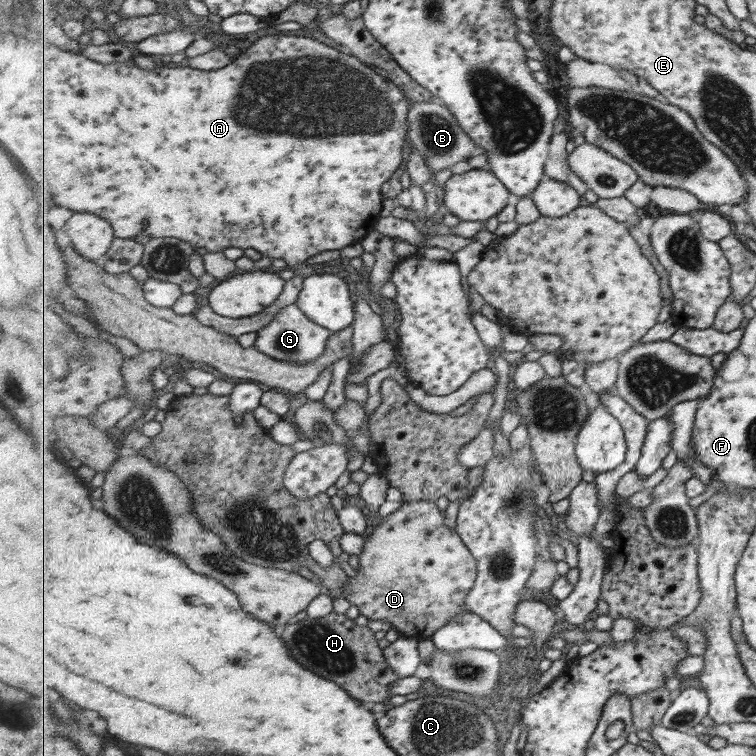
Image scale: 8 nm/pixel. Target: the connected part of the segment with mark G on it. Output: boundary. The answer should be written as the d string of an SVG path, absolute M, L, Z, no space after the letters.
M297 303L289 304L269 323L264 330L258 332L255 343L256 350L277 360L289 364L313 364L328 351L328 342L334 332L319 324L313 323Z

